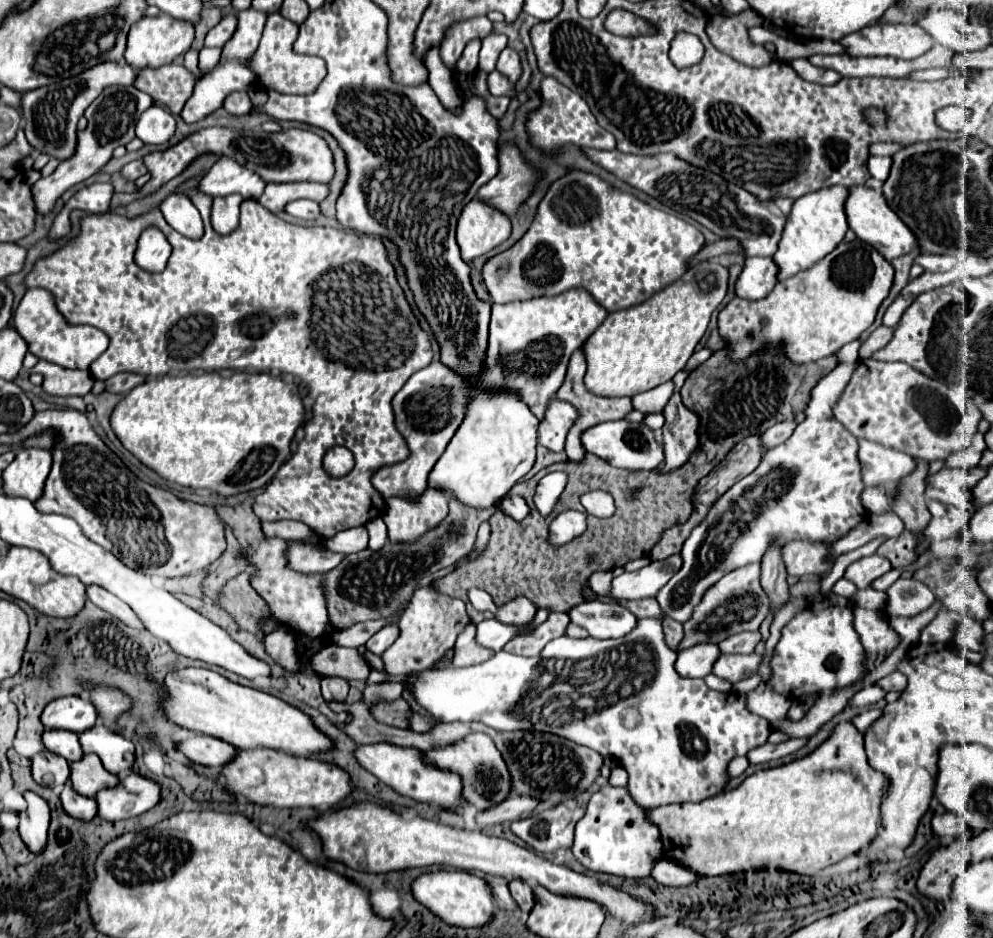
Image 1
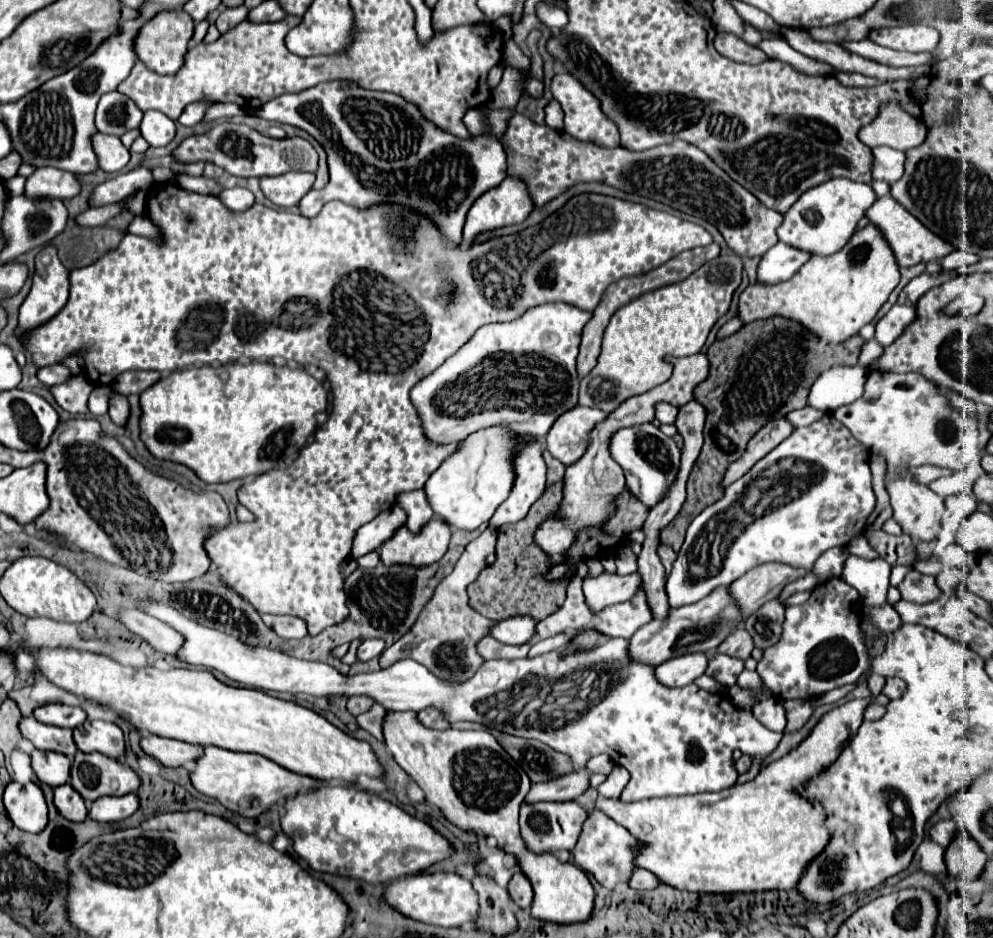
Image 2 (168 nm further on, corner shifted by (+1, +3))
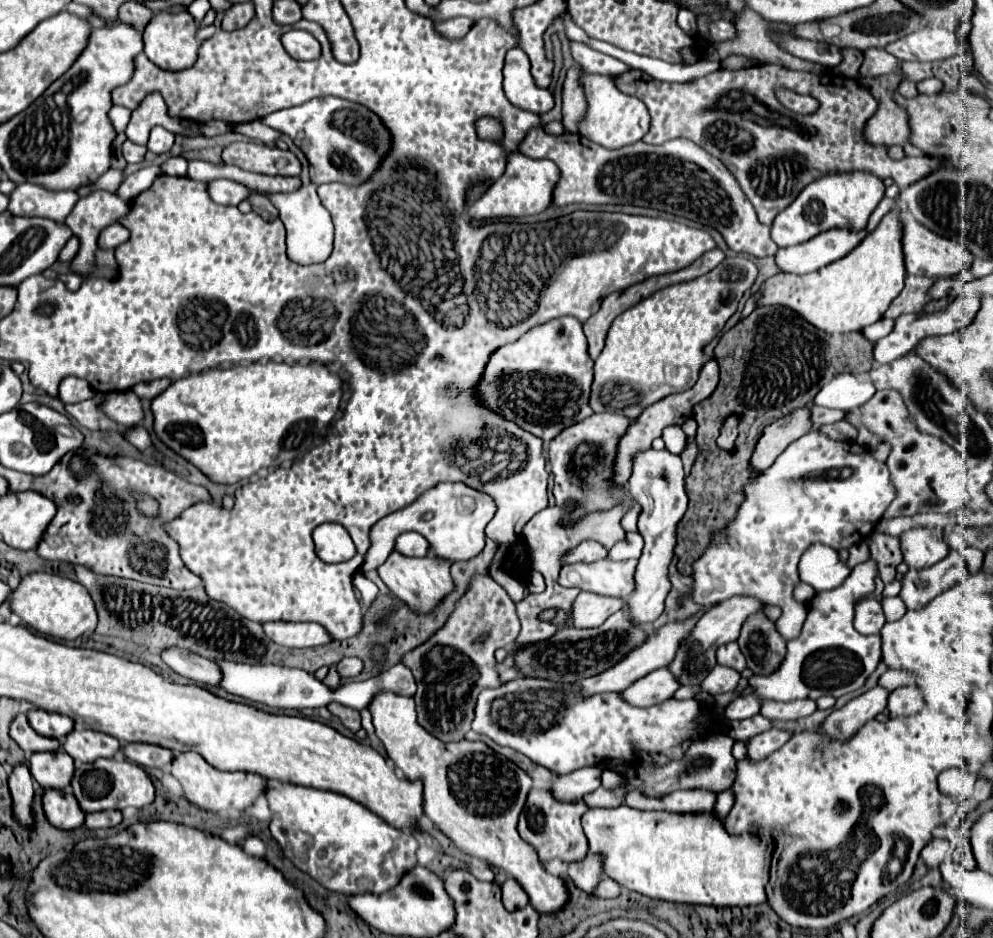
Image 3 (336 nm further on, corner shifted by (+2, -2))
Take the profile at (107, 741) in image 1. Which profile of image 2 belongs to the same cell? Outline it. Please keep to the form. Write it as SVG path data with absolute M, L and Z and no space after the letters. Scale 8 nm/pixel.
M84 721L74 729L74 743L82 753L104 753L114 759L124 755L122 729L106 721Z

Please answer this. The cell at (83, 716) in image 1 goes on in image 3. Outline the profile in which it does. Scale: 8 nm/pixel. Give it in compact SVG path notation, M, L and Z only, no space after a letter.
M33 708L29 714L29 724L37 734L49 738L65 738L73 730L73 720L69 716L61 716L55 712L45 712L41 708Z

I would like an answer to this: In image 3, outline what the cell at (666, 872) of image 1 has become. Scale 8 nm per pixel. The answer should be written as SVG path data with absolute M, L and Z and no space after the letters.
M605 878L605 880L597 886L595 896L601 896L601 898L617 898L617 896L621 896L621 886L619 886L615 880Z

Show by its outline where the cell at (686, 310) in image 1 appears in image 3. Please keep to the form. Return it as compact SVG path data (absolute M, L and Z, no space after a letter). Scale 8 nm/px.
M725 258L705 276L667 286L619 314L607 332L601 356L595 360L589 398L593 412L617 412L637 418L653 402L691 388L701 364L707 362L703 348L735 314L741 296L755 278L757 266L749 258Z

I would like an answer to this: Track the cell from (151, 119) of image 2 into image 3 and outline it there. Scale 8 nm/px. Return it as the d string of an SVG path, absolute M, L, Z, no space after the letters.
M157 126L157 128L153 128L153 132L151 132L151 136L149 136L147 148L149 148L151 152L155 152L155 154L163 154L163 152L169 152L169 150L171 150L173 140L175 140L173 132L167 132L165 128Z

